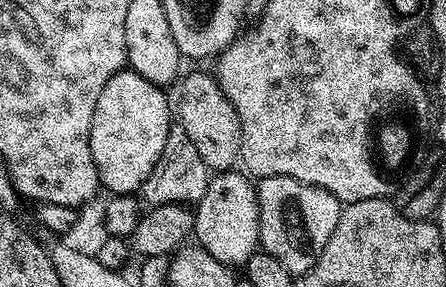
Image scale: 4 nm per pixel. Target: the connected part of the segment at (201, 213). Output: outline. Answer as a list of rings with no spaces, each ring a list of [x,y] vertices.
[[[239,170],[220,171],[208,179],[205,194],[193,208],[195,217],[193,236],[194,239],[199,239],[196,240],[198,247],[213,254],[217,262],[243,266],[246,265],[247,259],[261,248],[259,194],[256,185],[242,171],[239,171],[240,173],[237,171]]]

